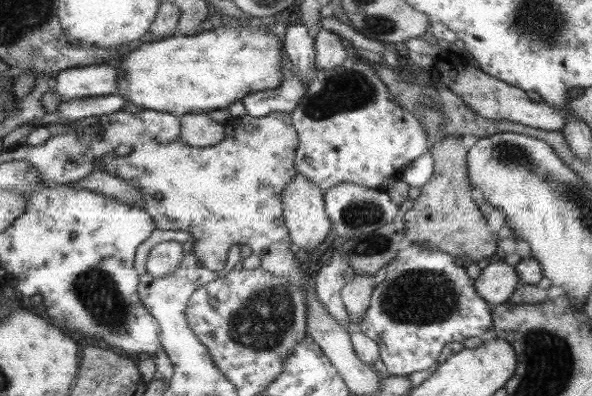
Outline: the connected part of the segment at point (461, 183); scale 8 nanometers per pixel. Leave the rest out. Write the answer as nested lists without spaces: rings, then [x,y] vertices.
[[[447,135],[441,142],[431,147],[435,158],[435,173],[426,186],[421,187],[421,195],[413,201],[413,207],[405,212],[405,235],[409,243],[427,244],[455,256],[464,267],[478,263],[481,259],[497,253],[498,237],[490,232],[485,214],[480,211],[476,194],[468,180],[468,149],[462,138]]]

